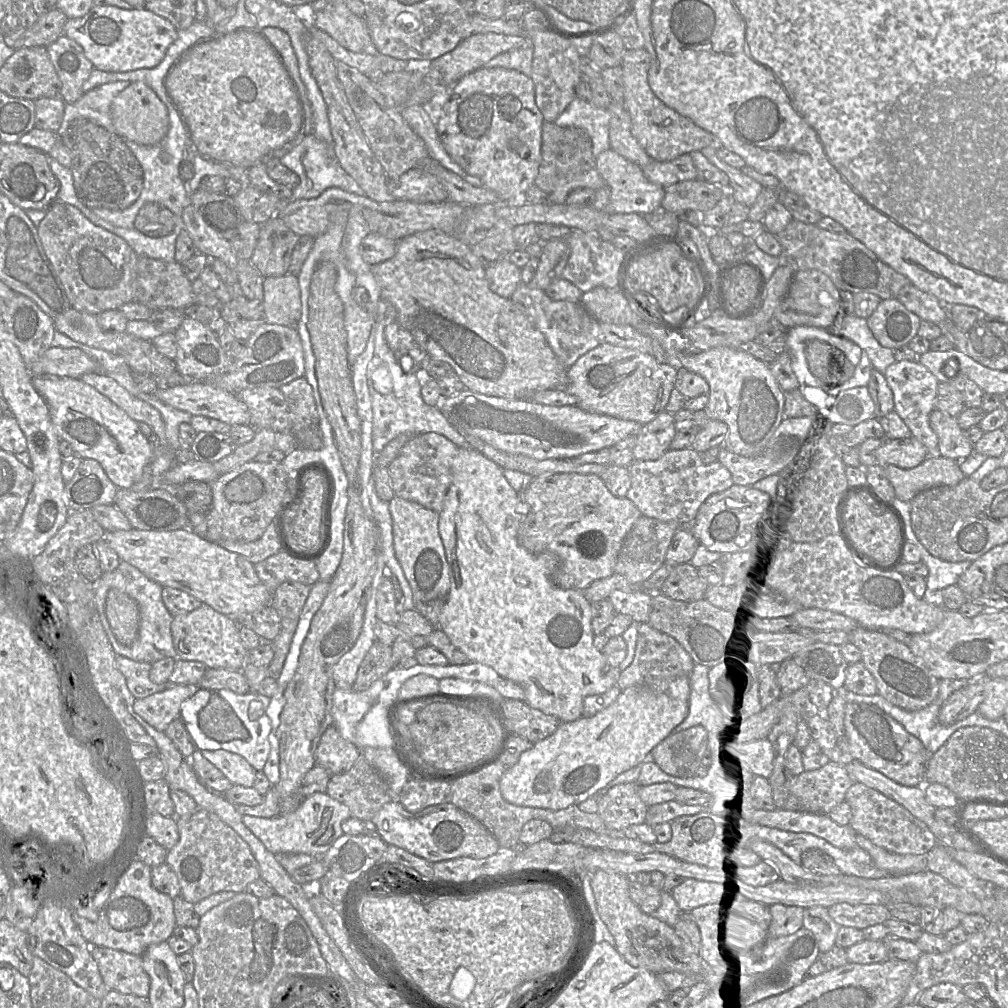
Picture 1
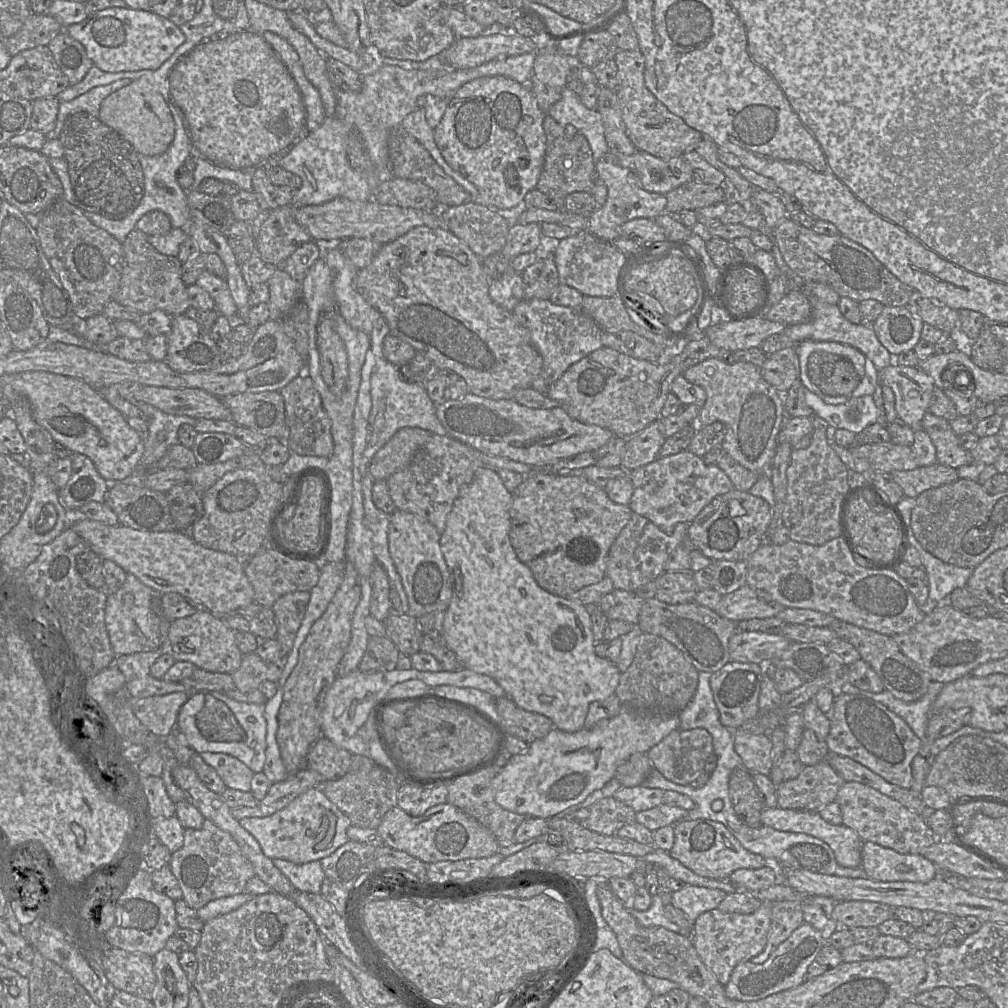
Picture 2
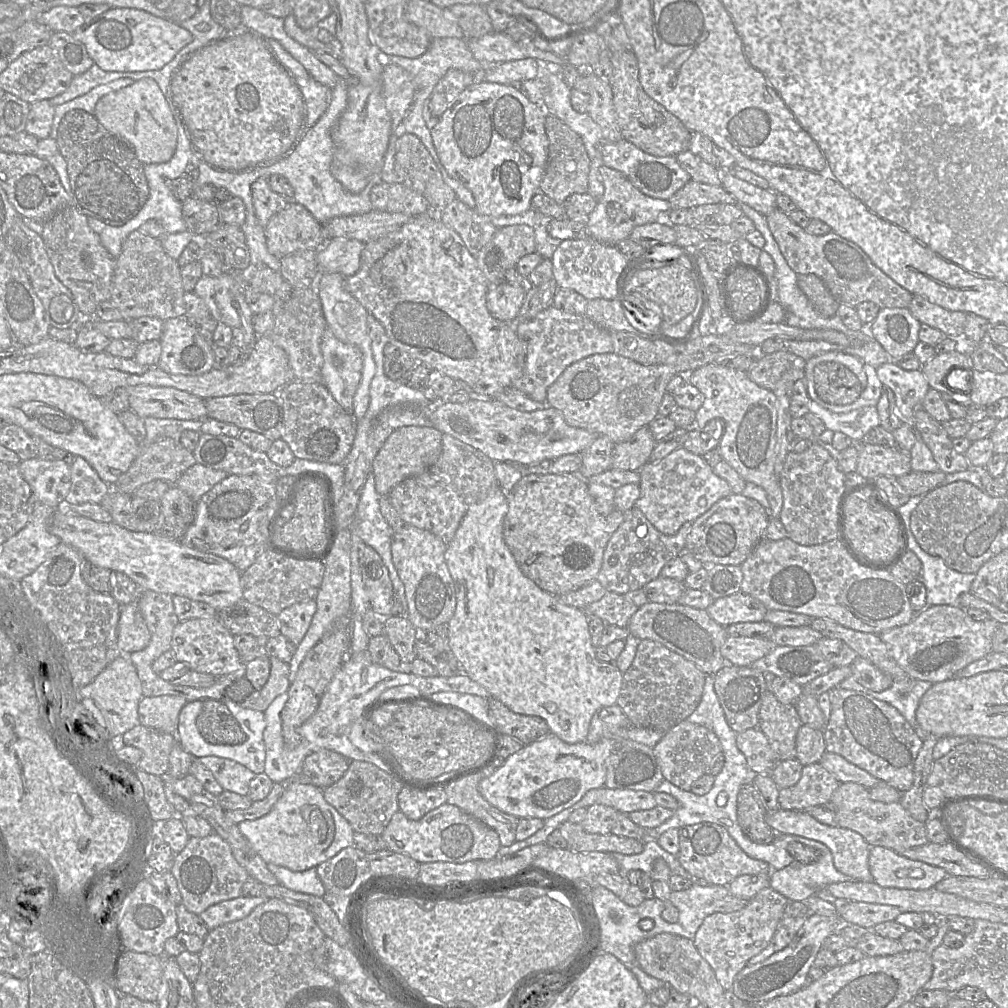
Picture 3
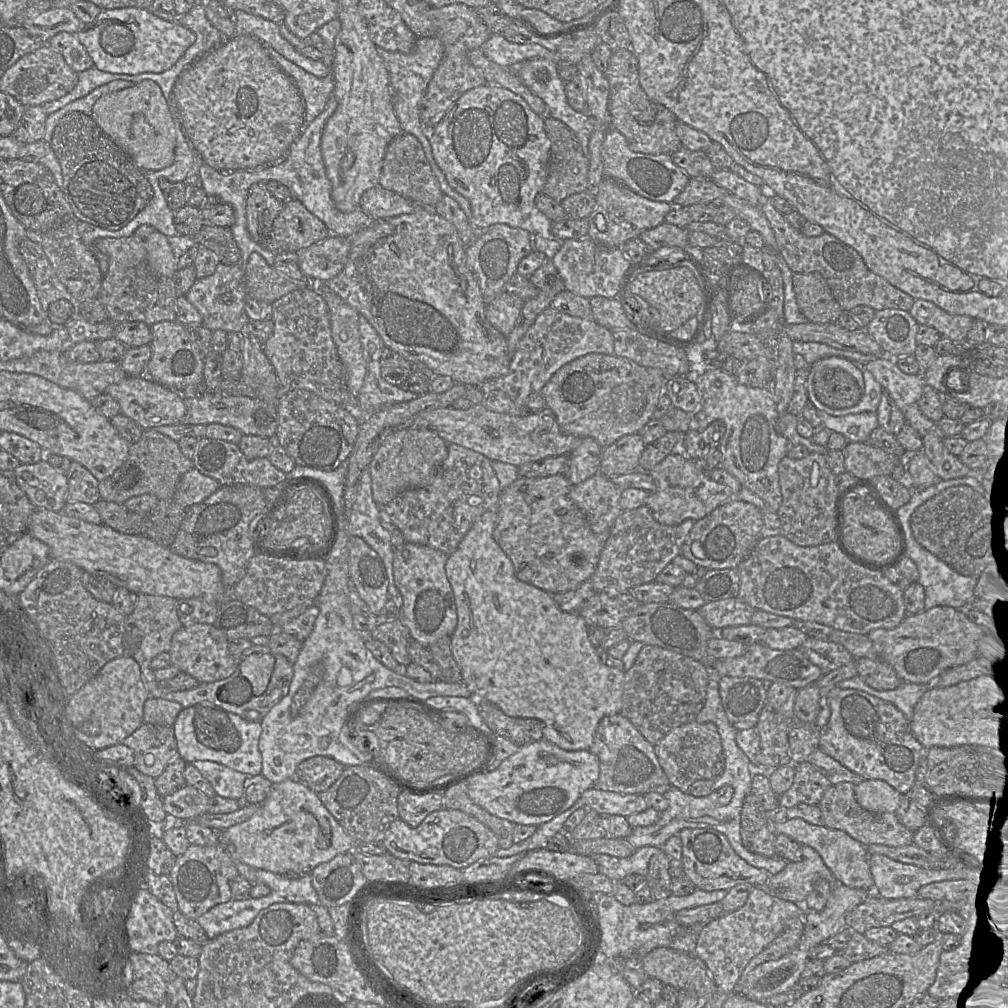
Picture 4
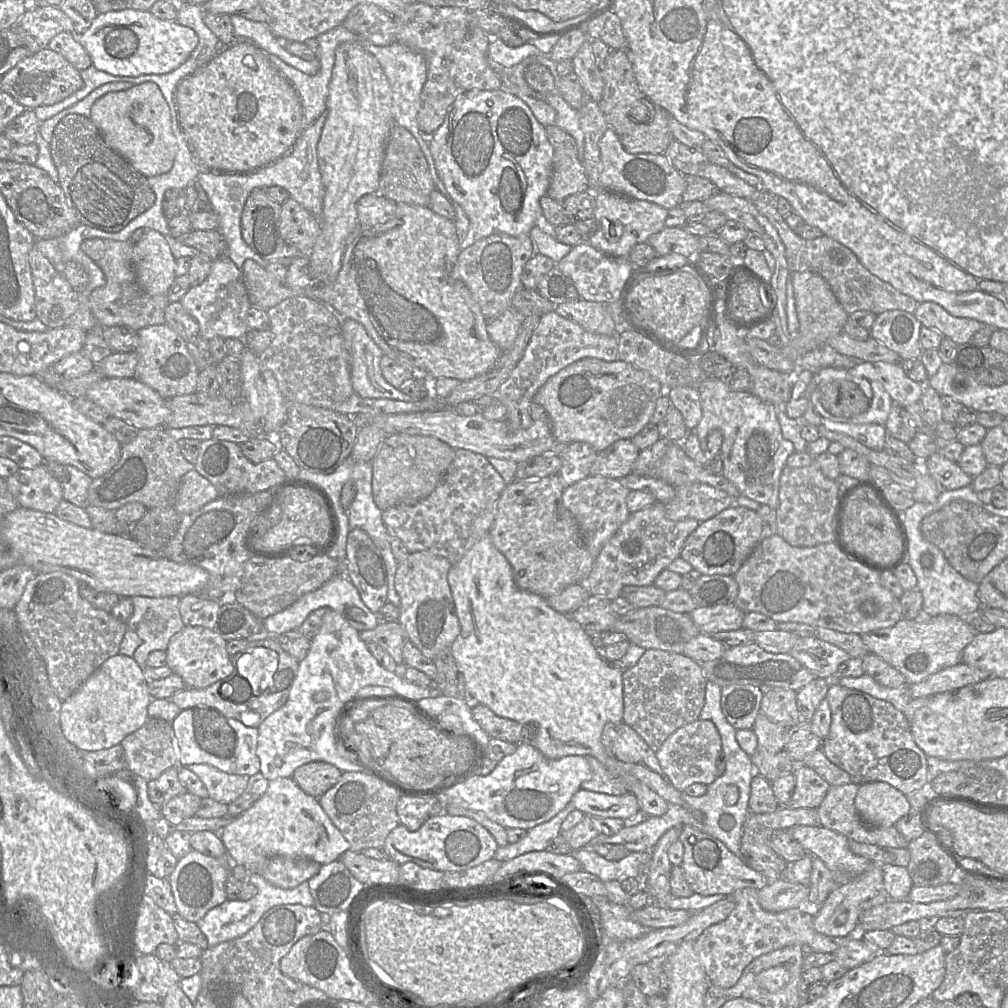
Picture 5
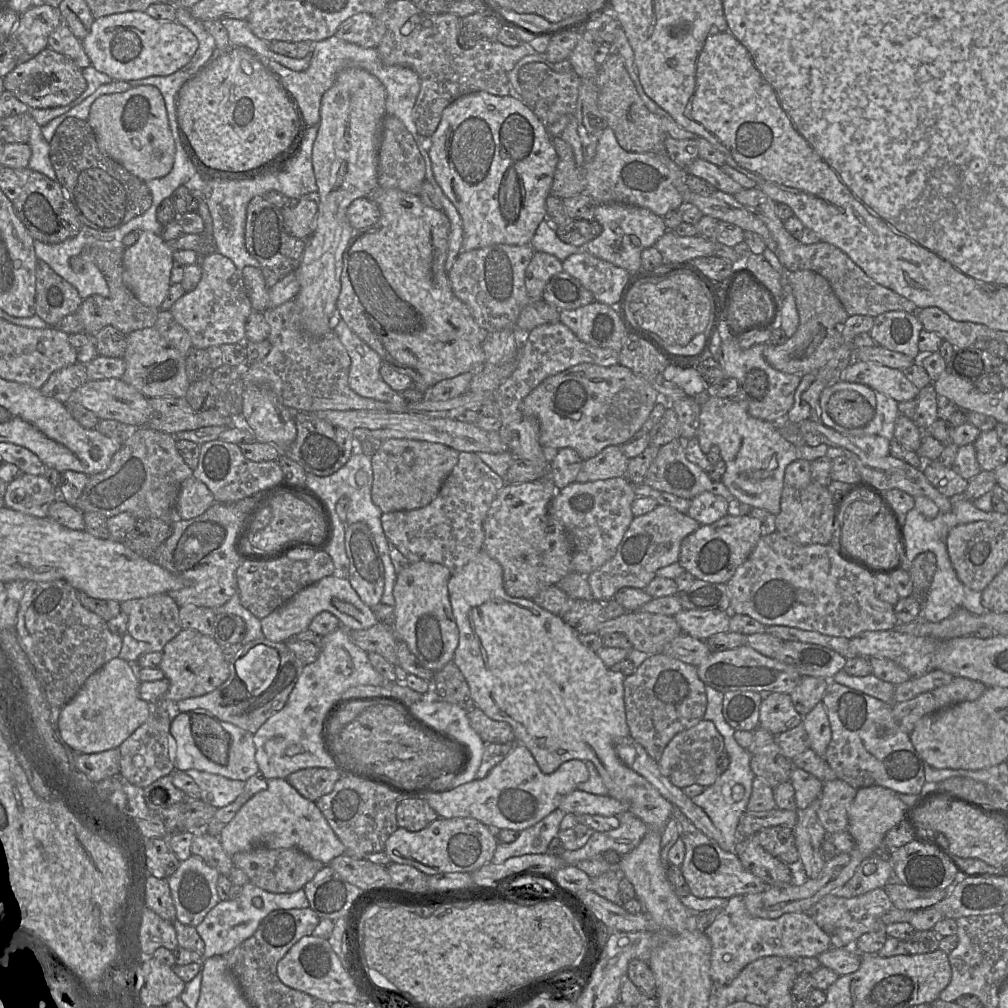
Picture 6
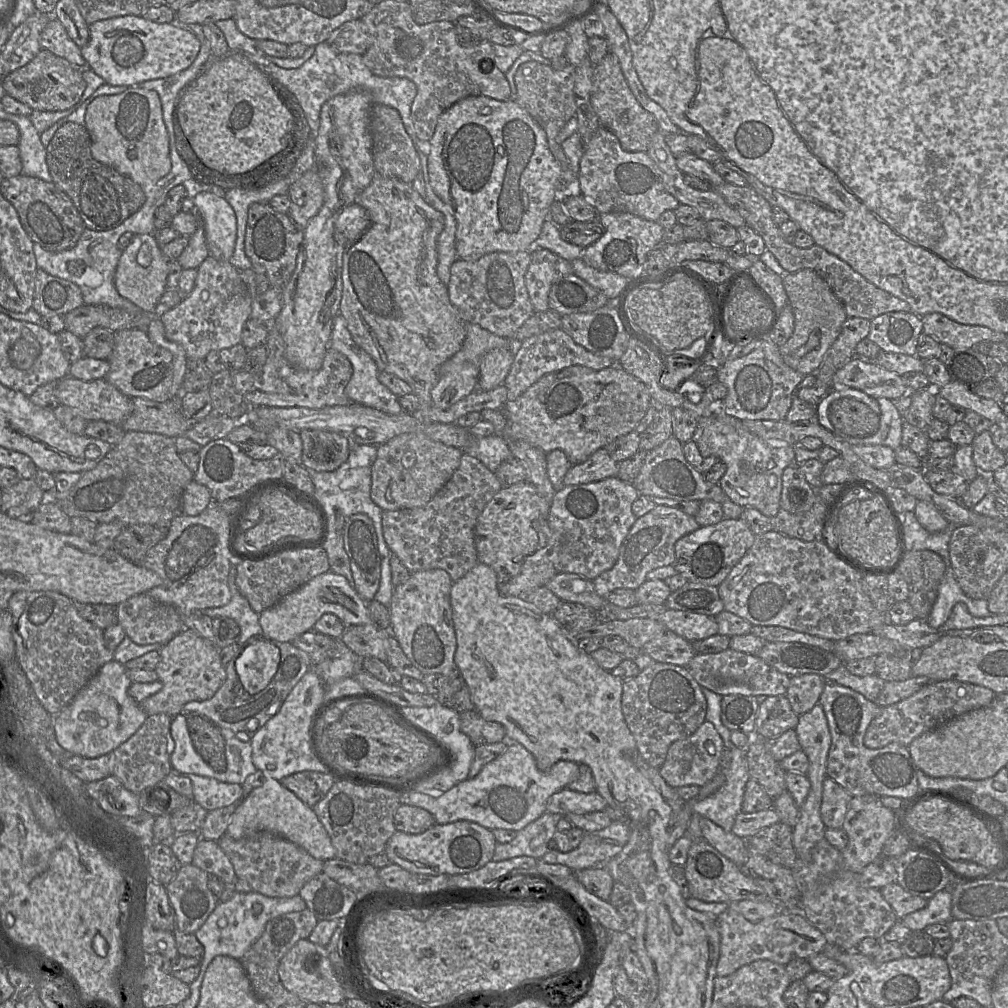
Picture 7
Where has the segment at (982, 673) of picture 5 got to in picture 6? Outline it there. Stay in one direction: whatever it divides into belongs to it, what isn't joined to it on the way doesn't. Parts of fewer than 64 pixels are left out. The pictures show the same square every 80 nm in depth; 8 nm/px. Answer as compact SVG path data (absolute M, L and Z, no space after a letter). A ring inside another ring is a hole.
M932 669L922 676L910 678L904 683L895 685L894 702L911 700L924 692L947 685L953 679L954 676L949 673Z

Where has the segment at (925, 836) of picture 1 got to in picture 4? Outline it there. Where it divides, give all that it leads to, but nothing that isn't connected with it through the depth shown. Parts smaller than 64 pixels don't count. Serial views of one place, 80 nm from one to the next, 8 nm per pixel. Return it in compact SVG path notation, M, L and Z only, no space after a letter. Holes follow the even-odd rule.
M842 782L832 785L824 794L819 808L824 826L842 830L865 846L881 844L892 847L904 847L914 843L914 832L907 829L896 813L875 813L862 808L855 797L855 784Z

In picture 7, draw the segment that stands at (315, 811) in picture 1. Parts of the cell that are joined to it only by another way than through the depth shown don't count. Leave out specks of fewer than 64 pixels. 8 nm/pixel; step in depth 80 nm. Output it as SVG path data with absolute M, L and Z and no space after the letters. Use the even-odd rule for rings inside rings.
M268 778L261 787L254 789L238 806L230 819L226 834L239 840L261 831L283 837L303 848L315 859L326 861L336 858L331 839L313 808L273 778Z

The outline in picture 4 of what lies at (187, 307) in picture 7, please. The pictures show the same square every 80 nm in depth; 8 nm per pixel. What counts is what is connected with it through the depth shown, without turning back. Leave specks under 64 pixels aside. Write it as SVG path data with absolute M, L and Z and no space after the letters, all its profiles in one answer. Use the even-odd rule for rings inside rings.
M220 263L216 271L209 277L197 279L190 291L185 295L187 300L195 306L202 316L202 324L212 332L225 330L226 332L240 332L249 320L245 312L247 299L246 276L240 265L225 265Z

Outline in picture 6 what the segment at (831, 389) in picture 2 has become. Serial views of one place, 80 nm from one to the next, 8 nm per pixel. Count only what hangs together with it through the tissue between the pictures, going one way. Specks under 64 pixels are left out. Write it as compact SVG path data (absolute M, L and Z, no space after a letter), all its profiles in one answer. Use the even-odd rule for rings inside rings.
M839 390L827 403L829 415L846 428L865 427L873 419L875 409L867 399L854 390Z

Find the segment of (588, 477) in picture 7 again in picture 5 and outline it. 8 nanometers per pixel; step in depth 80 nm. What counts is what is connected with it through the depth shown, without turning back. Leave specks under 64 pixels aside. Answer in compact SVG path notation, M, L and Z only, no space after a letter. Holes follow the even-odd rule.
M631 439L618 440L598 453L590 469L590 476L621 479L632 473L640 450Z

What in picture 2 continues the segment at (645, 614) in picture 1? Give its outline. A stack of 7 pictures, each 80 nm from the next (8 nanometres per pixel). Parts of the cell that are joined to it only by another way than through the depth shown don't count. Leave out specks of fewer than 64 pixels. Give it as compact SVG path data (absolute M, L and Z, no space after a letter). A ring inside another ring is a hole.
M614 588L596 605L609 620L623 620L637 626L644 601L635 592Z

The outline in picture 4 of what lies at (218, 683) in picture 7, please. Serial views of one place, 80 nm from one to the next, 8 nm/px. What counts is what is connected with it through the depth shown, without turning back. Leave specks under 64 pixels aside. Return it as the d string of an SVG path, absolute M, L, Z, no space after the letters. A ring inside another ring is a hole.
M196 623L182 626L174 633L169 655L172 665L201 683L223 680L231 676L236 668L236 658L230 654L230 641L215 625Z

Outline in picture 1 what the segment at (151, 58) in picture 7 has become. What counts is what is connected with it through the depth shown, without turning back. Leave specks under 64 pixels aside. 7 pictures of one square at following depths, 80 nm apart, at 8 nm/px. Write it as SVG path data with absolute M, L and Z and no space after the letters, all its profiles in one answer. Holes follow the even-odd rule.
M93 6L83 17L68 19L63 34L83 48L86 58L96 69L127 72L157 66L168 47L177 39L178 30L168 19L146 8Z

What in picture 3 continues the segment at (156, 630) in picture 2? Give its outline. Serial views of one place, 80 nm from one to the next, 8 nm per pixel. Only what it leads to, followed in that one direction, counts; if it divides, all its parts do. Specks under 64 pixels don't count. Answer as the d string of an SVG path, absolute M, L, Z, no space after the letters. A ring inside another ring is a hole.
M137 597L129 604L120 605L117 645L121 655L129 656L133 652L141 651L151 640L150 631L138 609L138 601Z

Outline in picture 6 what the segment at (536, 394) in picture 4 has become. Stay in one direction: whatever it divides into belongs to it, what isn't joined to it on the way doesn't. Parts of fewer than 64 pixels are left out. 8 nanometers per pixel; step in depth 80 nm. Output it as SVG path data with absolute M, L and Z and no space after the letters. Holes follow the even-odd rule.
M558 321L538 326L519 339L517 359L515 371L494 392L494 401L499 407L502 422L498 432L514 458L527 460L536 468L545 469L546 477L549 476L550 454L539 443L539 422L522 413L521 405L524 398L546 378L577 364L591 363L603 367L617 365L619 353L610 348L584 343L566 325Z

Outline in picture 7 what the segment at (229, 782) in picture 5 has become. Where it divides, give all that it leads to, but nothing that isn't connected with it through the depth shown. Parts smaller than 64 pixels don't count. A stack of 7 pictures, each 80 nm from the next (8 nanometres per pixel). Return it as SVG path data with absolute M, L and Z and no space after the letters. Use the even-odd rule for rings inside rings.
M183 774L183 776L189 777L193 784L192 801L208 812L235 803L243 794L243 787L240 784L224 783L195 774Z

